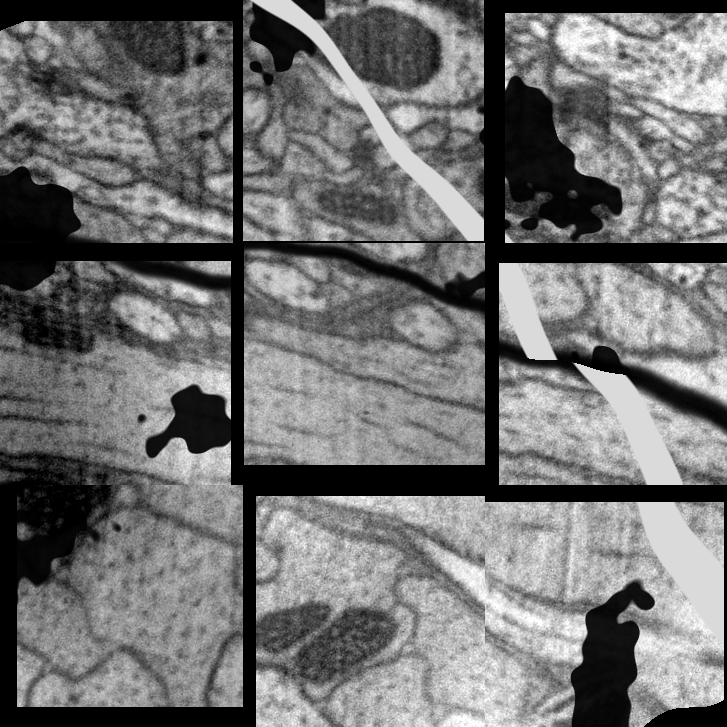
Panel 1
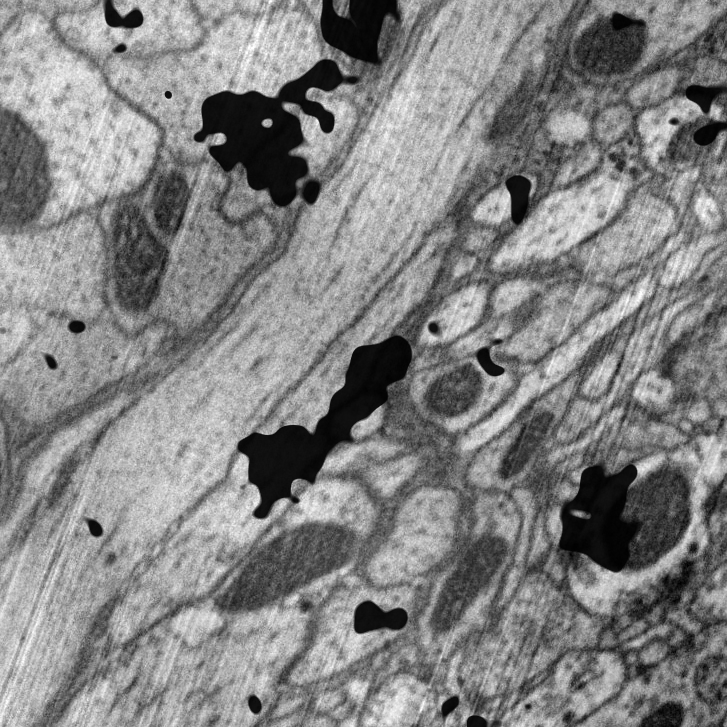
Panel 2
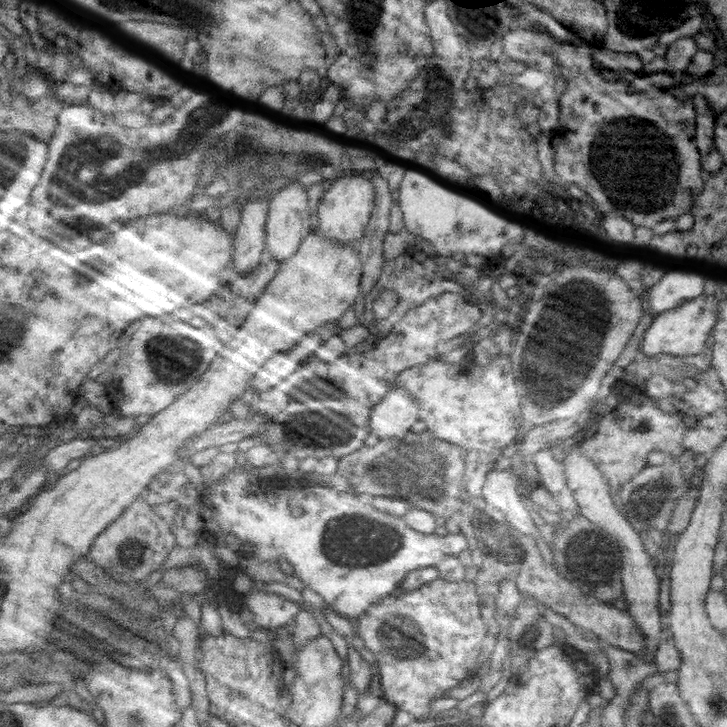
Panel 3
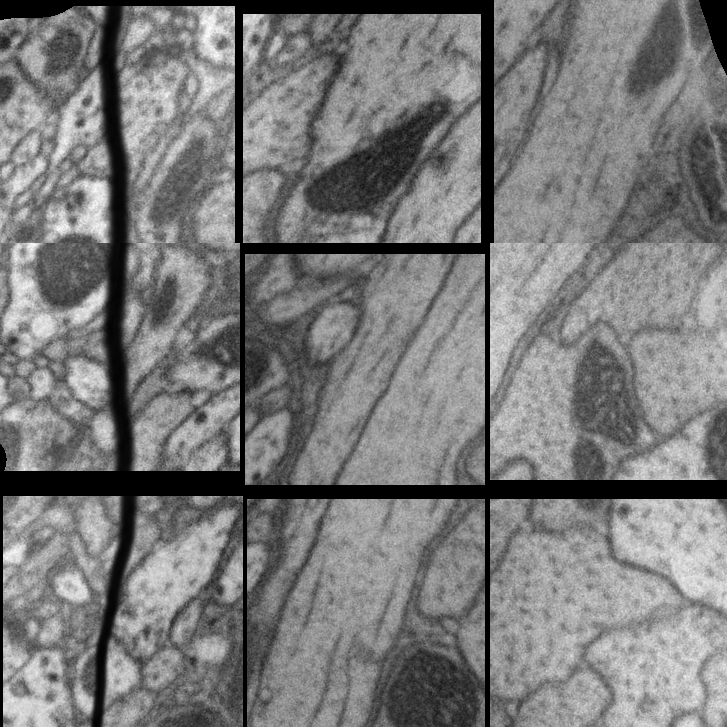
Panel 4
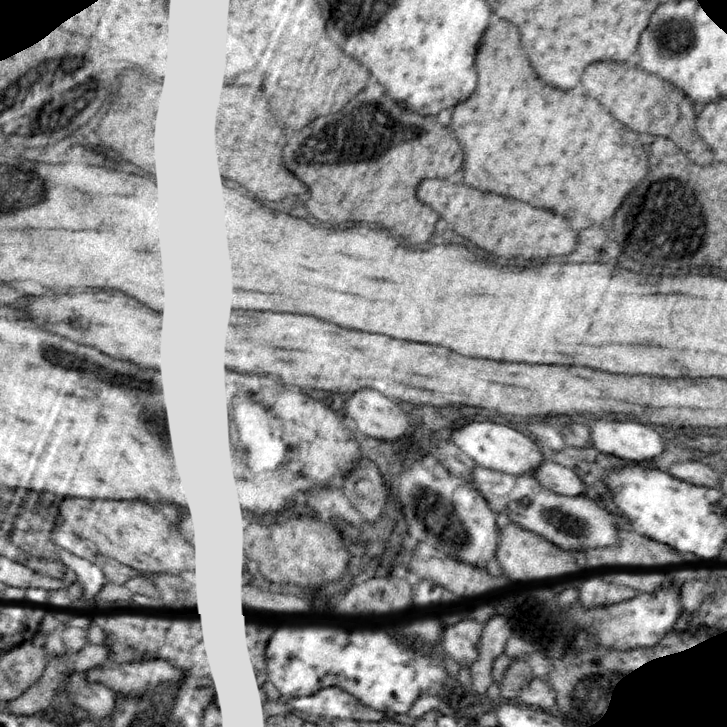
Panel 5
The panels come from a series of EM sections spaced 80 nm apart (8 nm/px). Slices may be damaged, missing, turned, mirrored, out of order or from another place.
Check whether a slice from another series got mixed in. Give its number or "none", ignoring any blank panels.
3

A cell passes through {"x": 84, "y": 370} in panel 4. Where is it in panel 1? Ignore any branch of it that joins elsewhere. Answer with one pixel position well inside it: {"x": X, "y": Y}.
{"x": 249, "y": 110}

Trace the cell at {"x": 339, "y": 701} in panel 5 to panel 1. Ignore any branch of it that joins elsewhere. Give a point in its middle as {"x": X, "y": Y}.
{"x": 718, "y": 60}

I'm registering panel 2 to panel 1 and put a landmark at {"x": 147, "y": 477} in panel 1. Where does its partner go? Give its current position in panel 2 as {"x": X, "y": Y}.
{"x": 352, "y": 139}

